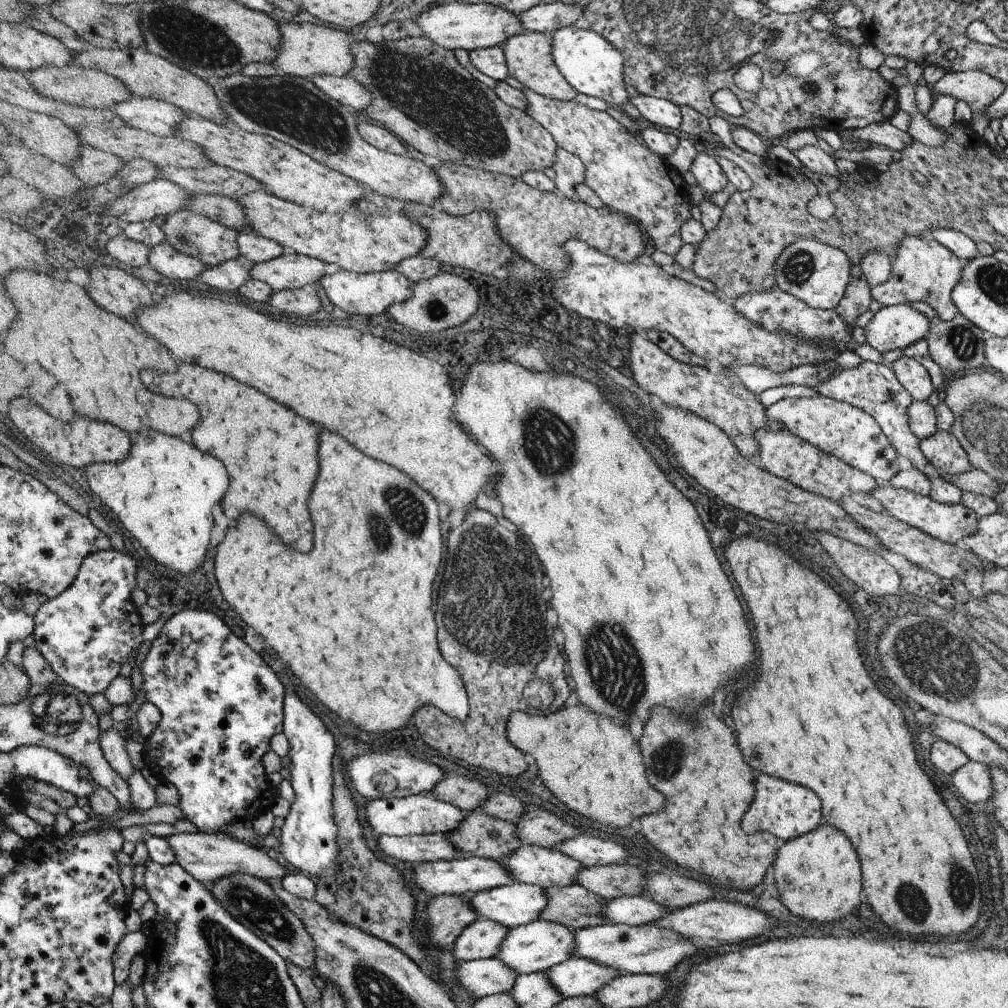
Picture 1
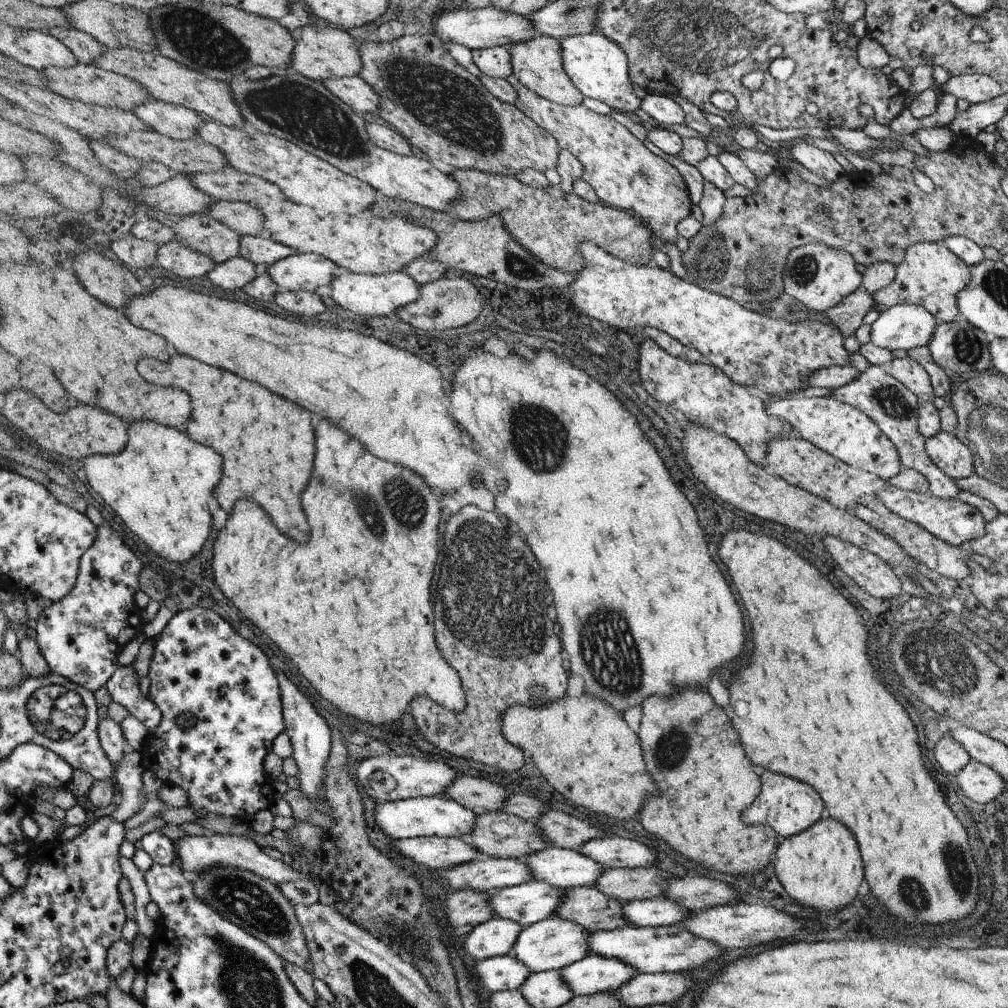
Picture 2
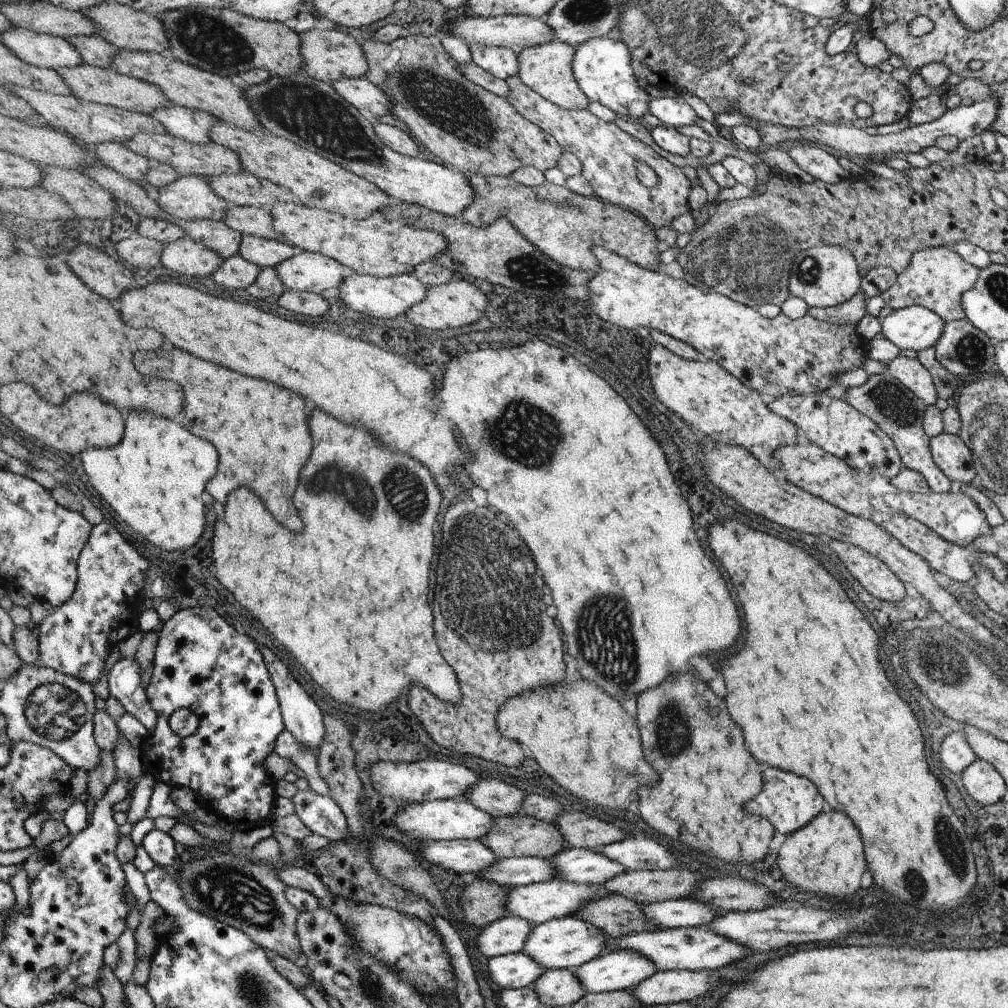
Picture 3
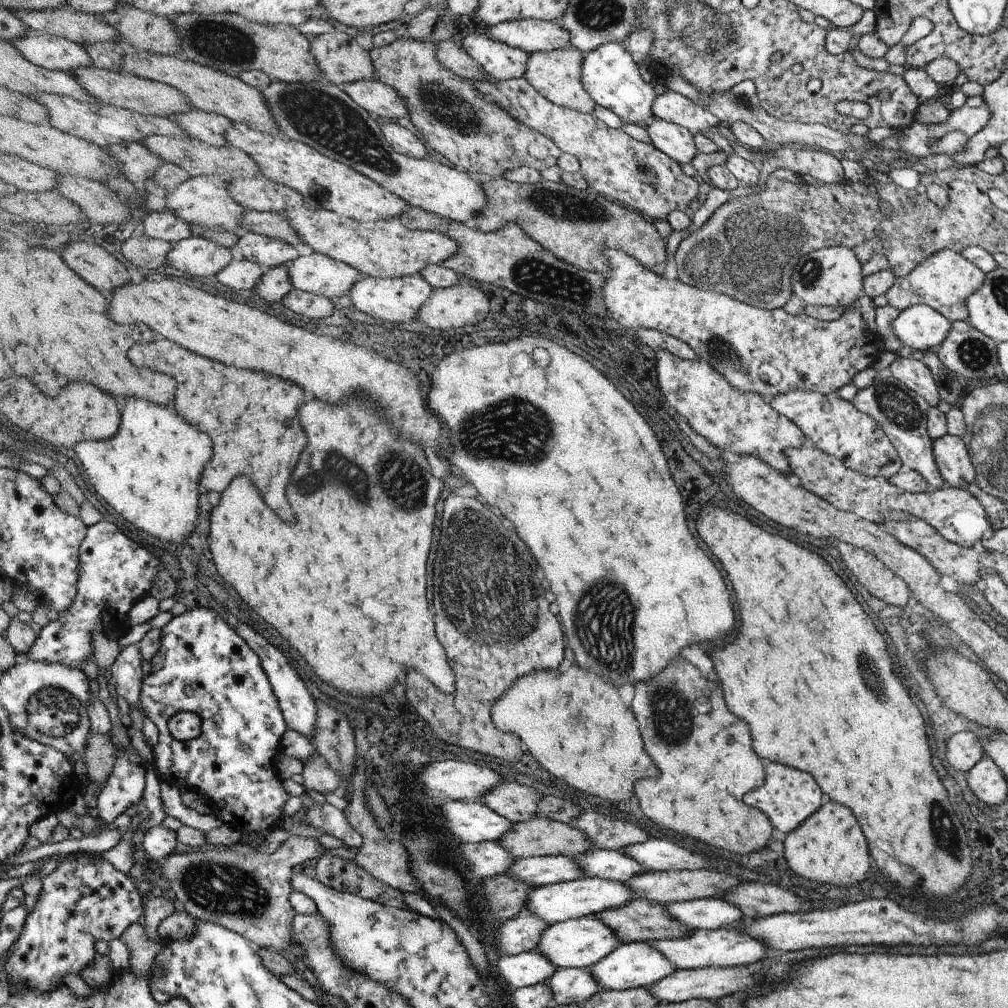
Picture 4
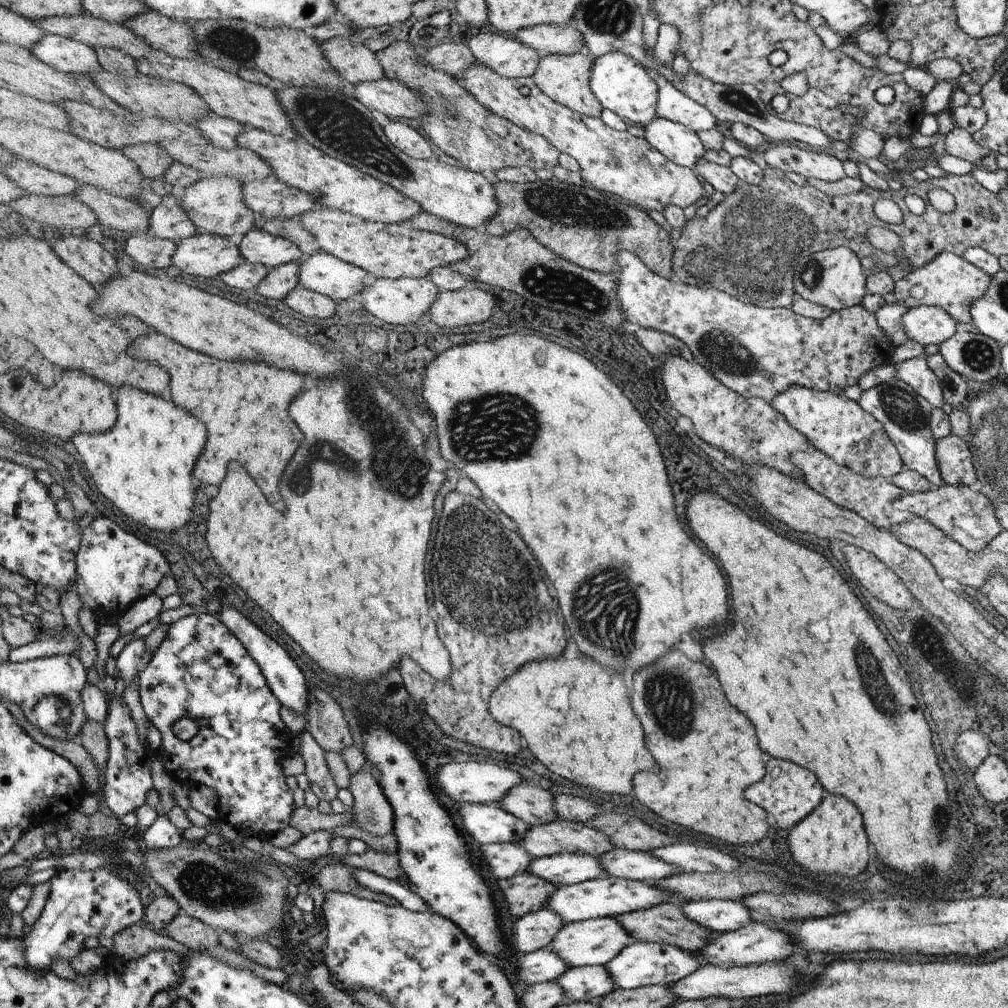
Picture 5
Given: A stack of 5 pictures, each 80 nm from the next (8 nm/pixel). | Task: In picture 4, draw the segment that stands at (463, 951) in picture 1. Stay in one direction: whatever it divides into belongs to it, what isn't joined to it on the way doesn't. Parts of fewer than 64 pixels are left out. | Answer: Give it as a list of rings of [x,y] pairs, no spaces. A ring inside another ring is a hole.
[[[524,907],[518,916],[502,922],[496,933],[497,946],[500,947],[500,951],[504,955],[517,955],[518,953],[536,949],[540,942],[540,937],[542,937],[543,932],[549,926],[550,925],[542,917],[531,913]]]

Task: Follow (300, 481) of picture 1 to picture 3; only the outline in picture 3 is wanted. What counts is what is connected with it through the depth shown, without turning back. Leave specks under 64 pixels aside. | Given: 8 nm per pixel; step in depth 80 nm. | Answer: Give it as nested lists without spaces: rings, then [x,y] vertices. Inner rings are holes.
[[[173,347],[170,350],[158,348],[156,350],[140,350],[136,352],[136,366],[144,370],[144,375],[161,379],[174,380],[184,386],[184,396],[186,396],[186,406],[182,410],[182,422],[192,430],[192,434],[200,434],[200,438],[208,438],[216,442],[216,450],[220,450],[220,460],[218,460],[218,470],[216,478],[208,484],[208,496],[216,498],[218,502],[226,502],[228,492],[232,492],[238,486],[252,486],[264,502],[268,502],[268,510],[284,522],[284,526],[292,530],[300,530],[302,522],[298,518],[298,512],[292,504],[292,492],[298,486],[298,476],[304,466],[304,462],[310,456],[312,450],[312,438],[308,434],[308,408],[302,396],[294,394],[292,390],[280,388],[274,382],[242,376],[234,370],[228,370],[224,366],[200,360],[184,350]]]

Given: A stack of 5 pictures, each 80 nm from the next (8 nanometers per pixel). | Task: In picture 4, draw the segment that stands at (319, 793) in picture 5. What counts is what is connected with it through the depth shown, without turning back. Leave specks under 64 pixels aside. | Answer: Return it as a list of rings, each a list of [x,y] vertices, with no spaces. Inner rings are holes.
[[[314,751],[303,765],[301,772],[304,778],[305,790],[316,790],[320,794],[337,793],[340,790],[340,778],[328,761],[318,752]]]

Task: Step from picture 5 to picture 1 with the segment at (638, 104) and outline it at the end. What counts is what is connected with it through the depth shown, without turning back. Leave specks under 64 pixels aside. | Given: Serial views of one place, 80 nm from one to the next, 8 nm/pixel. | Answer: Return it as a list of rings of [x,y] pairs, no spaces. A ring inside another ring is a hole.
[[[585,26],[564,27],[552,33],[552,36],[553,58],[567,81],[579,93],[598,97],[618,109],[621,109],[624,102],[628,102],[630,96],[626,92],[625,74],[622,74],[625,58],[608,39]]]

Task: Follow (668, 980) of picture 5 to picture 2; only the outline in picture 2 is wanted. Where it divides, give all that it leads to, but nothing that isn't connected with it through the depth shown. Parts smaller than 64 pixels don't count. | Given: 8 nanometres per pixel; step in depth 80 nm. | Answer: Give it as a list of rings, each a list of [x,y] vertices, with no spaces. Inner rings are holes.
[[[592,954],[561,969],[567,987],[576,995],[614,992],[640,974],[635,966],[614,957]]]

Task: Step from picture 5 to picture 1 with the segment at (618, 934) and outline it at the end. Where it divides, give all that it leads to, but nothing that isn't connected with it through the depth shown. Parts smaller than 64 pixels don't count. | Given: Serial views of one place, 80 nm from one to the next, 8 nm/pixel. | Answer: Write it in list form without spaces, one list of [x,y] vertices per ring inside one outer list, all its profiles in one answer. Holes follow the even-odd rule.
[[[536,919],[527,925],[509,930],[509,936],[501,945],[500,953],[496,957],[501,958],[509,967],[518,974],[527,975],[538,971],[547,971],[556,965],[560,965],[573,956],[577,942],[574,930],[562,923]]]

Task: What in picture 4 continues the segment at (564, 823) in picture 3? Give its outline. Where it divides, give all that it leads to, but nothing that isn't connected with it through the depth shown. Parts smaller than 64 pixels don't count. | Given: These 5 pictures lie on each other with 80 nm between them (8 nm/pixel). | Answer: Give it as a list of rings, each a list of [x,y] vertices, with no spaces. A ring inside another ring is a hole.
[[[584,811],[570,824],[583,830],[587,834],[587,837],[593,842],[595,848],[598,849],[618,849],[620,851],[627,846],[643,843],[650,839],[656,839],[653,837],[651,838],[648,832],[636,826],[636,824],[607,816],[606,814],[602,814],[602,812]]]

